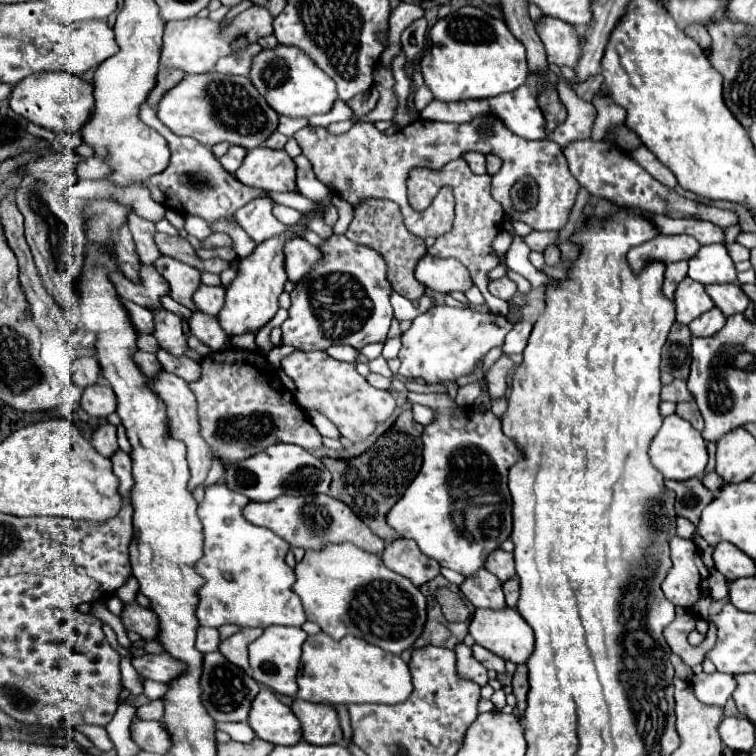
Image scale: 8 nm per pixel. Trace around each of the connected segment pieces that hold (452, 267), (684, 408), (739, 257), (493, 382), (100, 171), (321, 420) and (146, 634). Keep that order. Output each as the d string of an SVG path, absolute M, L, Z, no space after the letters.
M430 254L422 256L416 264L416 280L434 292L466 292L472 286L468 270L462 262L456 260L442 260Z
M690 400L690 402L680 402L680 404L676 404L676 414L678 414L680 418L688 420L696 430L702 430L702 428L704 428L704 420L702 420L702 414L700 414L696 402Z
M738 242L728 244L726 248L728 248L728 254L730 254L730 258L732 258L734 262L742 262L742 260L748 260L748 258L750 258L750 250L744 248L744 246L738 244Z
M500 358L492 368L490 372L486 374L486 380L490 384L490 396L496 400L496 398L502 398L504 392L506 392L506 378L508 378L508 372L512 370L514 362L510 358Z
M98 156L88 158L78 164L78 178L80 180L98 180L98 178L108 178L110 174L112 174L110 166L104 160L100 160Z
M306 408L304 412L308 412L308 418L310 418L310 422L316 426L316 430L322 434L322 436L330 436L330 438L340 438L340 432L338 432L338 428L322 414L322 412L318 412L318 410L314 410L314 408Z
M130 602L130 604L124 604L120 618L126 630L138 632L144 640L156 638L156 616L152 614L150 608L142 608L136 602Z

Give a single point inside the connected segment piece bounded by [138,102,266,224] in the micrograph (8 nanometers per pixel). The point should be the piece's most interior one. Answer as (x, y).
(194, 182)

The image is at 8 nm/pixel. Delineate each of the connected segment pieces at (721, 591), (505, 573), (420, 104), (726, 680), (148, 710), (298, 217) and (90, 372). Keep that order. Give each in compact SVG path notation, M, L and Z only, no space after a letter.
M714 568L710 570L708 586L709 591L715 600L721 600L728 596L728 581Z
M496 548L496 550L486 558L484 568L488 568L500 582L506 582L512 574L516 574L512 554L504 552L502 548Z
M422 84L422 86L416 90L414 106L416 106L416 110L420 112L420 110L424 110L424 106L428 106L432 100L434 100L434 94L428 90L428 86L426 86L426 84Z
M702 672L702 674L694 676L696 698L700 698L700 702L704 702L704 704L724 706L734 690L736 690L734 674L722 674L722 672L704 674Z
M162 699L150 701L139 709L137 709L136 716L140 720L156 720L159 721L164 715L164 702Z
M274 204L274 216L282 222L282 224L288 224L288 226L294 226L298 222L304 220L302 212L294 210L294 208L288 208L288 206L282 206L282 204Z
M78 358L74 362L74 376L72 382L84 390L96 382L100 382L100 364L96 358Z

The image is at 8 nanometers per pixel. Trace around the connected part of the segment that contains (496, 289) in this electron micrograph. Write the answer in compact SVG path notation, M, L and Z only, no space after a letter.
M500 278L500 280L494 280L494 282L490 282L490 286L488 286L488 290L490 290L490 294L492 296L496 296L496 298L500 298L500 300L508 300L508 298L512 298L518 290L516 290L516 284L510 280L510 278Z

